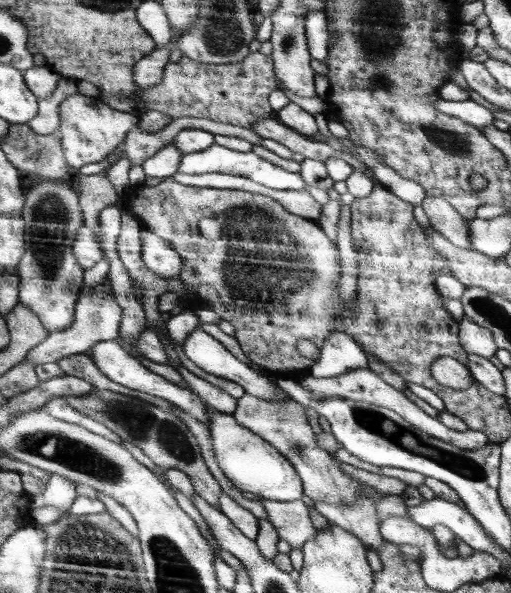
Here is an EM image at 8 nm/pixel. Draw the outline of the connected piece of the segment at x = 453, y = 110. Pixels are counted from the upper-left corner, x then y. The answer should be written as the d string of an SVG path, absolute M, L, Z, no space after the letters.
M439 98L434 102L434 106L436 110L448 116L461 118L478 129L481 129L483 126L492 125L495 120L493 112L490 109L476 103L471 98L460 102L452 102Z

